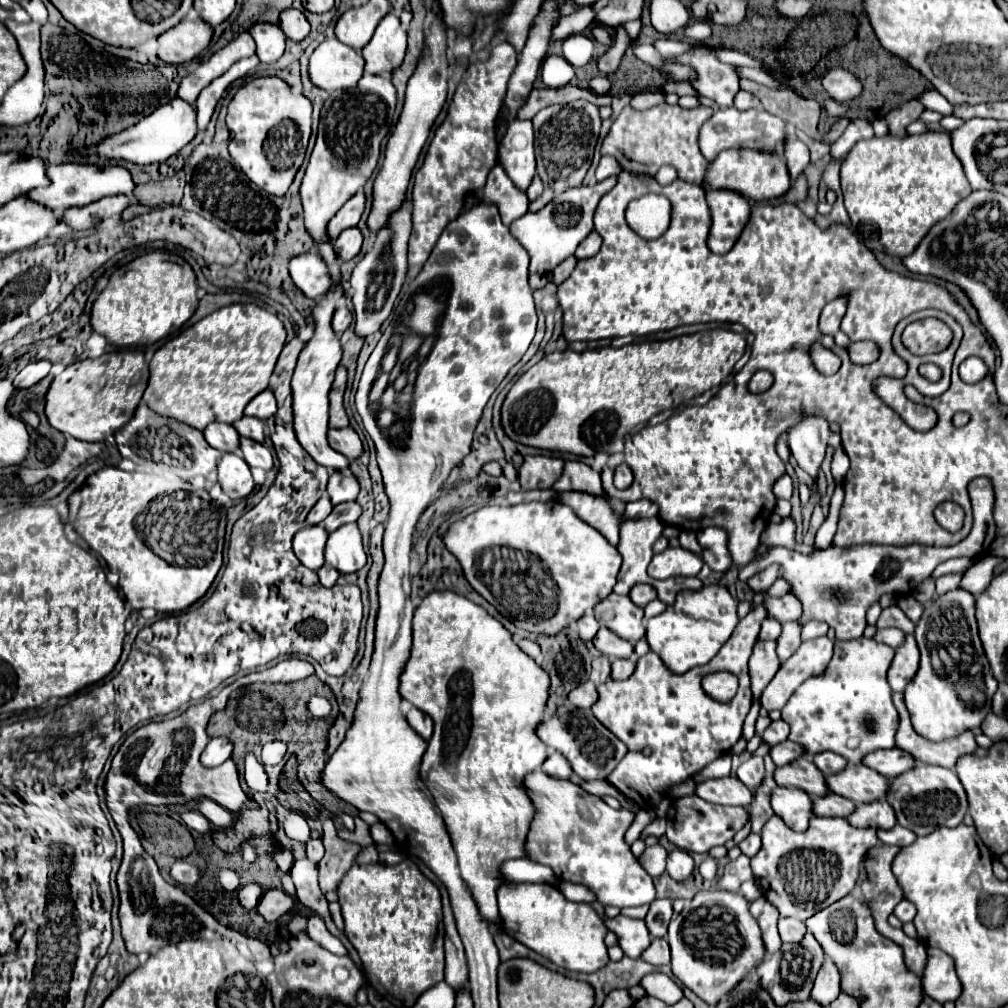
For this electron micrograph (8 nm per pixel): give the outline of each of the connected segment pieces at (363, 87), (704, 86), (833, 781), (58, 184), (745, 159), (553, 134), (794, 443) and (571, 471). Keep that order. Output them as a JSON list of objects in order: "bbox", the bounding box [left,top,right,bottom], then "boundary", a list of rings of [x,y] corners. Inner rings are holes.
[{"bbox":[300,74,396,282],"boundary":[[[366,74],[354,90],[332,92],[322,106],[318,138],[300,186],[300,196],[304,206],[306,228],[312,234],[320,256],[328,264],[334,282],[338,282],[340,278],[340,268],[332,248],[332,240],[326,236],[326,224],[340,210],[340,206],[350,196],[354,196],[372,176],[378,164],[380,144],[392,126],[394,106],[396,106],[394,84],[384,76],[372,76],[372,74]]]},{"bbox":[672,54,740,108],"boundary":[[[686,54],[680,58],[672,58],[680,64],[690,64],[698,70],[698,80],[692,84],[702,96],[712,98],[720,108],[732,106],[734,96],[740,90],[738,86],[738,74],[734,72],[734,66],[720,64],[712,54]]]},{"bbox":[826,764,888,804],"boundary":[[[848,764],[842,772],[826,778],[832,794],[854,800],[854,804],[882,800],[888,790],[888,780],[864,764]]]},{"bbox":[26,162,134,212],"boundary":[[[68,162],[68,164],[58,164],[58,166],[48,166],[48,180],[50,184],[46,188],[38,188],[28,192],[26,196],[32,196],[36,204],[44,204],[46,208],[54,208],[54,212],[62,212],[72,206],[88,206],[102,196],[118,196],[118,194],[132,194],[134,182],[128,174],[128,170],[120,166],[108,166],[108,168],[98,168],[92,164],[78,164],[78,162]]]},{"bbox":[702,150,790,202],"boundary":[[[724,150],[716,156],[716,160],[708,162],[702,186],[706,190],[732,188],[734,192],[748,196],[748,200],[766,202],[766,200],[780,198],[790,190],[790,176],[786,170],[786,162],[780,156],[762,154],[756,150]]]},{"bbox":[532,100,600,194],"boundary":[[[576,100],[566,106],[548,106],[532,120],[532,124],[536,132],[538,176],[542,178],[542,182],[558,194],[568,188],[580,186],[590,168],[594,146],[600,134],[598,106],[586,100]]]},{"bbox":[788,416,840,478],"boundary":[[[804,416],[788,430],[788,446],[798,466],[812,478],[818,476],[828,446],[838,446],[840,436],[830,430],[830,424],[822,416]]]},{"bbox":[552,462,624,516],"boundary":[[[566,462],[564,472],[560,476],[560,480],[552,486],[554,492],[592,492],[592,496],[604,496],[604,500],[608,500],[608,504],[612,504],[612,510],[616,512],[616,516],[620,512],[624,512],[624,502],[620,500],[612,500],[600,482],[600,474],[596,470],[592,470],[588,464],[584,462]]]}]

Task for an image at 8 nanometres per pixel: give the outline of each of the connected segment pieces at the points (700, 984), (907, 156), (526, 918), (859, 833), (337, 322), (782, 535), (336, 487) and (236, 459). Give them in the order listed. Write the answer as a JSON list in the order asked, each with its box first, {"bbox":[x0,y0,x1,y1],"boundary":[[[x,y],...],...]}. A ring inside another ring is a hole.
[{"bbox":[666,890,764,1006],"boundary":[[[702,890],[694,900],[684,904],[684,910],[670,922],[666,936],[672,952],[672,972],[674,976],[688,986],[696,996],[700,996],[710,1006],[718,1004],[722,996],[726,996],[748,972],[756,966],[758,960],[764,958],[764,944],[760,938],[760,928],[752,914],[748,912],[748,902],[742,894],[724,892],[724,890]]]},{"bbox":[840,132,972,258],"boundary":[[[948,132],[916,136],[874,136],[860,140],[842,158],[840,184],[852,232],[874,250],[904,258],[914,252],[928,230],[966,198],[972,188],[958,156],[952,152]]]},{"bbox":[496,884,608,972],"boundary":[[[504,884],[496,896],[504,932],[536,954],[572,972],[596,972],[608,964],[604,944],[608,928],[592,906],[566,900],[552,884]]]},{"bbox":[750,816,876,920],"boundary":[[[772,816],[762,828],[762,848],[750,866],[764,898],[778,908],[780,916],[806,920],[852,892],[860,874],[858,858],[862,860],[876,844],[876,830],[854,828],[846,818],[812,816],[806,832],[794,832],[778,816]]]},{"bbox":[332,300,352,336],"boundary":[[[340,300],[340,302],[336,304],[336,312],[334,312],[334,316],[332,316],[332,328],[334,328],[334,332],[340,336],[340,334],[350,326],[350,322],[352,322],[352,314],[350,314],[350,310],[346,308],[344,300]]]},{"bbox":[760,516,815,554],"boundary":[[[791,516],[784,518],[778,524],[769,522],[768,528],[760,536],[760,542],[764,546],[784,546],[803,554],[809,554],[815,550],[815,546],[806,546],[796,542],[796,522]]]},{"bbox":[328,470,358,504],"boundary":[[[344,470],[344,472],[334,472],[330,476],[330,482],[328,482],[328,496],[332,500],[332,504],[342,504],[342,502],[352,502],[356,500],[358,496],[358,480],[352,476],[350,470]]]},{"bbox":[217,454,254,500],"boundary":[[[224,454],[217,466],[218,482],[232,500],[246,498],[254,490],[254,480],[248,464],[236,454]]]}]

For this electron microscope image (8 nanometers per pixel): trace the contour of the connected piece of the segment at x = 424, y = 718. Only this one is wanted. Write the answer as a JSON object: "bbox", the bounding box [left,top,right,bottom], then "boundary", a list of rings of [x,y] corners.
{"bbox":[406,708,432,740],"boundary":[[[410,708],[410,712],[406,714],[410,726],[424,738],[424,740],[430,740],[432,736],[432,718],[428,718],[428,714],[424,714],[422,710],[418,708]]]}

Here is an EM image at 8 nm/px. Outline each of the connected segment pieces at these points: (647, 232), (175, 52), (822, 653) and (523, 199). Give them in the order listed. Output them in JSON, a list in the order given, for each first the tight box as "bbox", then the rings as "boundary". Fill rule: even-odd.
[{"bbox":[625,194,672,240],"boundary":[[[646,194],[632,200],[625,213],[628,225],[646,240],[660,238],[672,220],[672,206],[666,196]]]},{"bbox":[158,10,214,64],"boundary":[[[192,10],[180,24],[158,36],[158,56],[166,64],[182,64],[194,60],[208,48],[214,28],[204,24],[196,10]]]},{"bbox":[760,636,834,712],"boundary":[[[820,636],[814,640],[806,640],[800,644],[800,648],[780,666],[772,682],[762,692],[760,704],[768,712],[780,710],[792,692],[810,676],[824,672],[826,664],[832,658],[832,646],[834,642],[828,636]]]},{"bbox":[482,164,528,226],"boundary":[[[496,164],[490,170],[488,182],[483,188],[482,199],[498,206],[500,218],[506,226],[510,226],[516,218],[528,212],[528,196],[512,184],[512,180],[504,174],[500,164]]]}]

